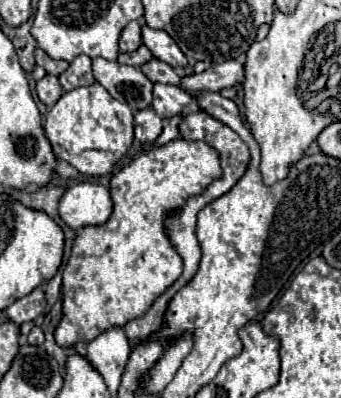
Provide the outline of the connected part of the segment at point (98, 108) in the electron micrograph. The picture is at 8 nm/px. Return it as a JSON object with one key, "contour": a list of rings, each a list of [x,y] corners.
{"contour":[[[100,83],[64,93],[46,115],[44,131],[52,143],[56,159],[68,161],[80,173],[92,177],[110,173],[134,141],[134,121],[130,107],[116,101]]]}

